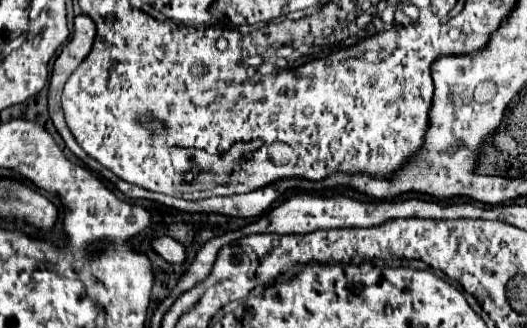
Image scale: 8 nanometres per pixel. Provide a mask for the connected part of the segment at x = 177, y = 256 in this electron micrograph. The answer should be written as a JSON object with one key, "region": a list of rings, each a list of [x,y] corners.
{"region":[[[157,237],[151,241],[151,247],[169,263],[183,263],[185,261],[185,247],[183,243],[171,237]]]}

